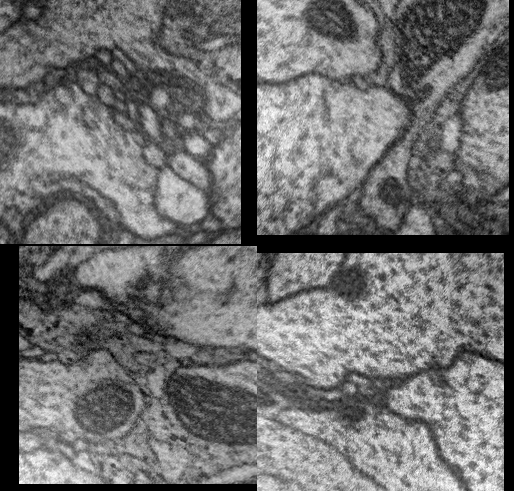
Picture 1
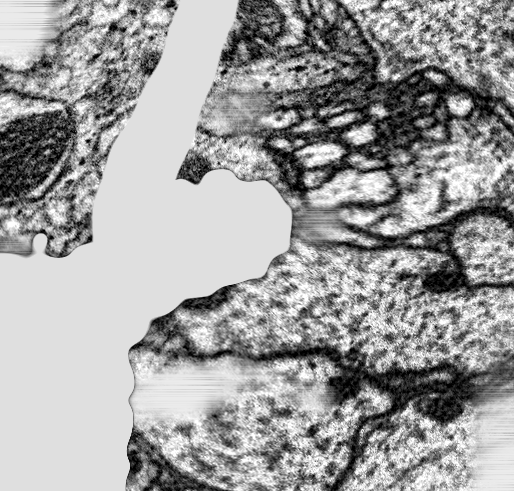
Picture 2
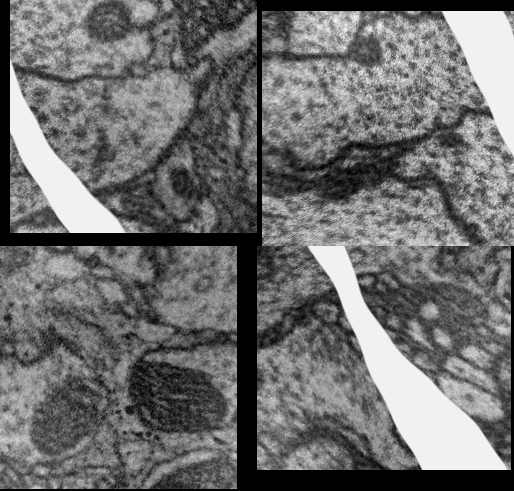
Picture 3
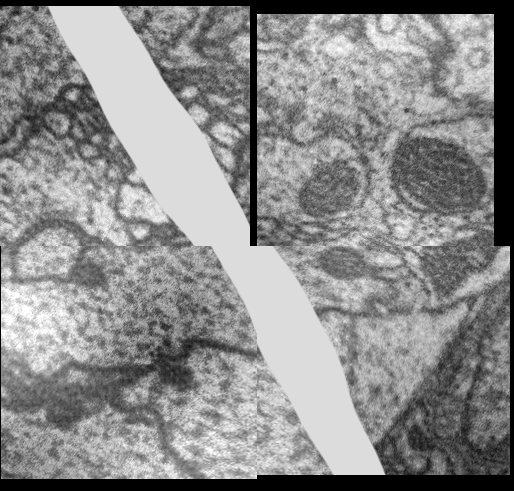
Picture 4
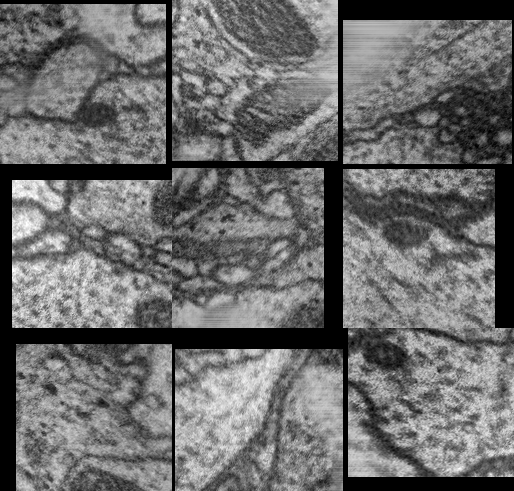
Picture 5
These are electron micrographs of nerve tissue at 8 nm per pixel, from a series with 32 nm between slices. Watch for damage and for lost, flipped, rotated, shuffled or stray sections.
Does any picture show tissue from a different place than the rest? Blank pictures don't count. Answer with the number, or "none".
none

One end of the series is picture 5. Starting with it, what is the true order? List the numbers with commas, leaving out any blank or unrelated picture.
5, 2, 4, 3, 1

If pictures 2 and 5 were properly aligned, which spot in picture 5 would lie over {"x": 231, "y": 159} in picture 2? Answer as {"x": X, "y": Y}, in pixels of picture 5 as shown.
{"x": 263, "y": 311}

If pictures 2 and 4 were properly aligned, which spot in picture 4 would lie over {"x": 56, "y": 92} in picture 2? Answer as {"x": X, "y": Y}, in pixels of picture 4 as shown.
{"x": 423, "y": 116}

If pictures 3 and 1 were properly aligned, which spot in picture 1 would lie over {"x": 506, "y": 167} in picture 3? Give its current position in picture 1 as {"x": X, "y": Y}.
{"x": 264, "y": 151}

